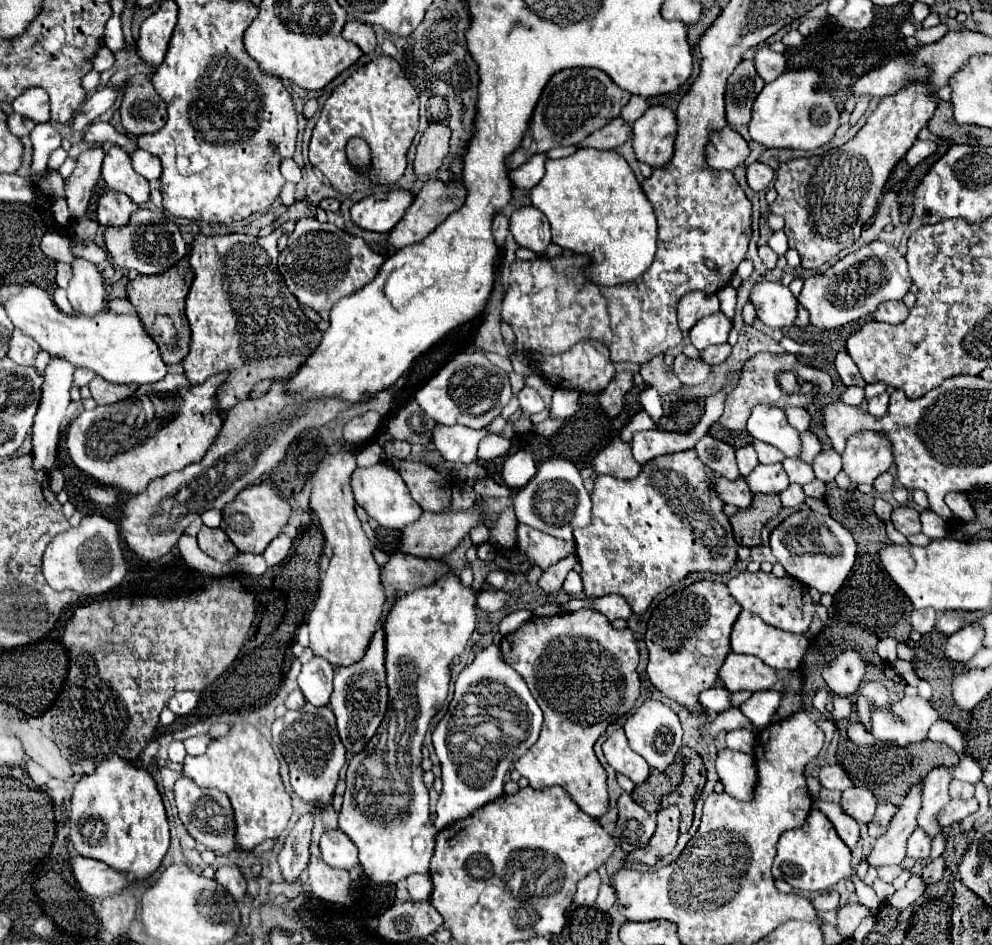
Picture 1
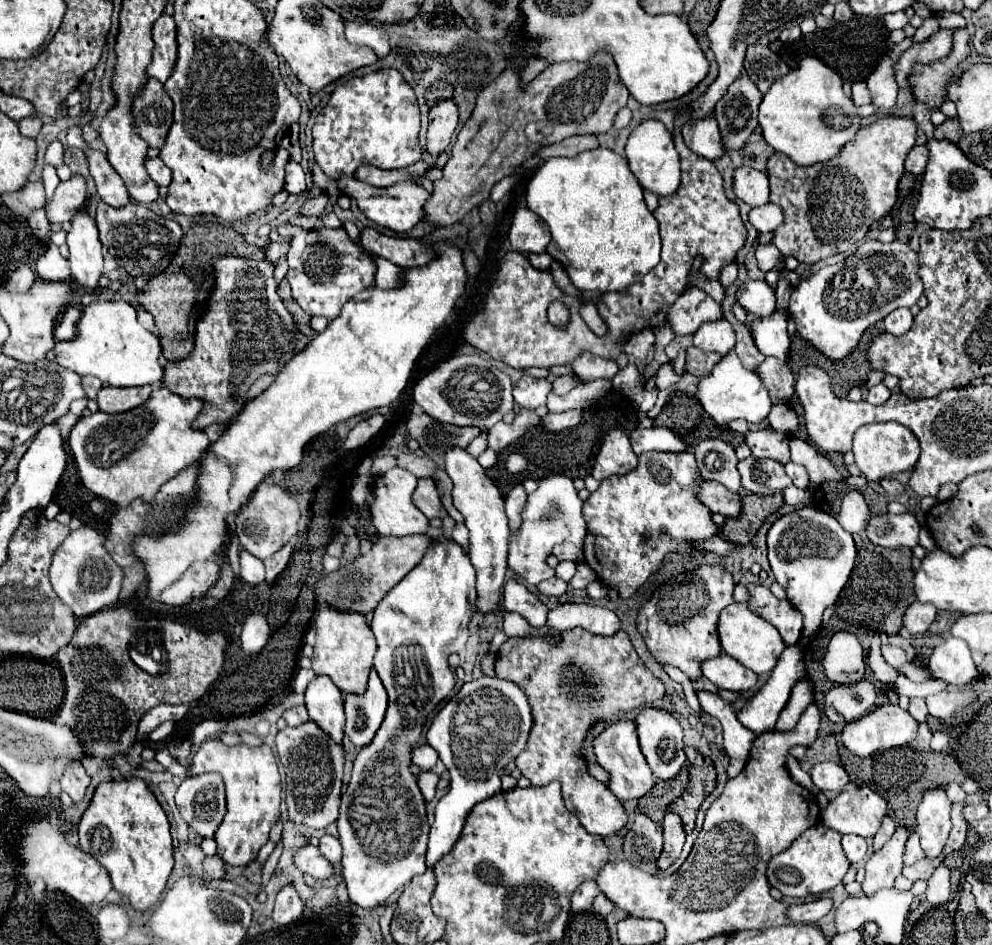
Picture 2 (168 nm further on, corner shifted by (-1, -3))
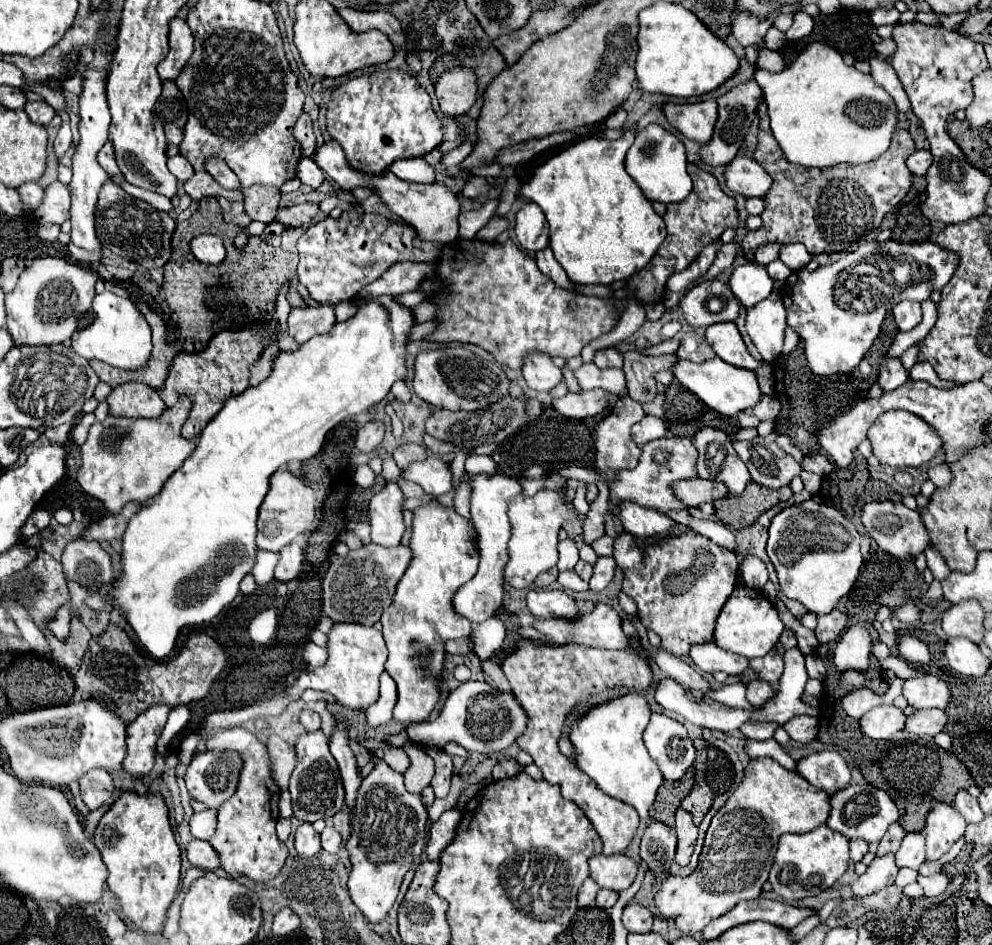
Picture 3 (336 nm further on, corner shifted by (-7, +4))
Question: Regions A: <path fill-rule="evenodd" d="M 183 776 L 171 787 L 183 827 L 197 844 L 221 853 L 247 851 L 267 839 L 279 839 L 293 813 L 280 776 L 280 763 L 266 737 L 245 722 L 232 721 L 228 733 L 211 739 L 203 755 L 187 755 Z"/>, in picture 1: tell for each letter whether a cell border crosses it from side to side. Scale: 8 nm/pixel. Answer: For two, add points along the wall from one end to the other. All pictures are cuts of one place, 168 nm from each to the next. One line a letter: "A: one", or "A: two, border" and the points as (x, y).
A: two, border (183, 776), (204, 787), (218, 788), (226, 795), (233, 810), (235, 840), (239, 850)

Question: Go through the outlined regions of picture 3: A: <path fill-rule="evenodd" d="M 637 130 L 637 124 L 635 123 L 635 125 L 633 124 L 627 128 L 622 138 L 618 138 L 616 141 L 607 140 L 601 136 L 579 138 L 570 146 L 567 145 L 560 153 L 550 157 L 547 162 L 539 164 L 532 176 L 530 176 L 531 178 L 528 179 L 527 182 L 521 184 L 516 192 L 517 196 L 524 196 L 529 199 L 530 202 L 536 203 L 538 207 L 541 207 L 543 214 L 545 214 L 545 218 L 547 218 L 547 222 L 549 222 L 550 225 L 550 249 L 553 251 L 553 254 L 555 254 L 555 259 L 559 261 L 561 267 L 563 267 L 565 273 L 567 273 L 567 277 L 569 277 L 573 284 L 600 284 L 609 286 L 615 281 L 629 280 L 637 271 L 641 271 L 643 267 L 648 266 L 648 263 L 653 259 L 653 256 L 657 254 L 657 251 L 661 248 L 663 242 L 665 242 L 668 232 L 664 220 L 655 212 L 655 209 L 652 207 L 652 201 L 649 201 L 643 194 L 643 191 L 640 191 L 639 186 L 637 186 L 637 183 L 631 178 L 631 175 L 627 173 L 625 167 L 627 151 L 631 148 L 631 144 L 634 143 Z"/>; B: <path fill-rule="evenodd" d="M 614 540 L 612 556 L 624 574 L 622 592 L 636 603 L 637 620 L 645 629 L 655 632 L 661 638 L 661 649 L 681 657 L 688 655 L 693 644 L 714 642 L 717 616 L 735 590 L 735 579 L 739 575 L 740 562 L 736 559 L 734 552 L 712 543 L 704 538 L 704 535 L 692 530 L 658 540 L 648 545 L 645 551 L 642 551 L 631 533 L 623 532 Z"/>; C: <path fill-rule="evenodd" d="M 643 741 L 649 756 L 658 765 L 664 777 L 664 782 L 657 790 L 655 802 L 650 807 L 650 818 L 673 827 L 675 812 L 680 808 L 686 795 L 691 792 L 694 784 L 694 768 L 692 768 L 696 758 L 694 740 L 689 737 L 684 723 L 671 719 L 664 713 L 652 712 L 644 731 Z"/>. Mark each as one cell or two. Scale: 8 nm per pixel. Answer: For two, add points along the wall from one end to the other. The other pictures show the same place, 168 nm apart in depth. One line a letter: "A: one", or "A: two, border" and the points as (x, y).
A: one
B: one
C: two, border (691, 768), (675, 781), (664, 780)

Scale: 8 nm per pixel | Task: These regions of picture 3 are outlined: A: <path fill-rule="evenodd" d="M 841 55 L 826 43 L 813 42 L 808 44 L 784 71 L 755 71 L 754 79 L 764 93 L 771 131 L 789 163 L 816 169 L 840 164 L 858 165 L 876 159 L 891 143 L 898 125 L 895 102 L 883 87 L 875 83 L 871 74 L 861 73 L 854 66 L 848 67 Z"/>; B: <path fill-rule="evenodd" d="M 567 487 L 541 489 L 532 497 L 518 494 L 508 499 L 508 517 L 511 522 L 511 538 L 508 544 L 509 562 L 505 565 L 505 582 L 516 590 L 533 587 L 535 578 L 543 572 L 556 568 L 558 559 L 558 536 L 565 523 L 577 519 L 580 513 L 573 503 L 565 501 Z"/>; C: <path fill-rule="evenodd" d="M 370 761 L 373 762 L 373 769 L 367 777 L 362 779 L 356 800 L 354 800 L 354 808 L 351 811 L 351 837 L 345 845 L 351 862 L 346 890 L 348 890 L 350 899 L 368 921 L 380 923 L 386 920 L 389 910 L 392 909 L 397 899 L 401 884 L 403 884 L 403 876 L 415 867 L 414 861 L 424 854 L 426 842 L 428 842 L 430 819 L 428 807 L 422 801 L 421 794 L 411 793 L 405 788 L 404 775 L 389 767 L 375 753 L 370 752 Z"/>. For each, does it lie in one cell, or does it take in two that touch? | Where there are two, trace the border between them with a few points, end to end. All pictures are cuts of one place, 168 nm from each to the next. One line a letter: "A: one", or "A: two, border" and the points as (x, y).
A: one
B: one
C: one

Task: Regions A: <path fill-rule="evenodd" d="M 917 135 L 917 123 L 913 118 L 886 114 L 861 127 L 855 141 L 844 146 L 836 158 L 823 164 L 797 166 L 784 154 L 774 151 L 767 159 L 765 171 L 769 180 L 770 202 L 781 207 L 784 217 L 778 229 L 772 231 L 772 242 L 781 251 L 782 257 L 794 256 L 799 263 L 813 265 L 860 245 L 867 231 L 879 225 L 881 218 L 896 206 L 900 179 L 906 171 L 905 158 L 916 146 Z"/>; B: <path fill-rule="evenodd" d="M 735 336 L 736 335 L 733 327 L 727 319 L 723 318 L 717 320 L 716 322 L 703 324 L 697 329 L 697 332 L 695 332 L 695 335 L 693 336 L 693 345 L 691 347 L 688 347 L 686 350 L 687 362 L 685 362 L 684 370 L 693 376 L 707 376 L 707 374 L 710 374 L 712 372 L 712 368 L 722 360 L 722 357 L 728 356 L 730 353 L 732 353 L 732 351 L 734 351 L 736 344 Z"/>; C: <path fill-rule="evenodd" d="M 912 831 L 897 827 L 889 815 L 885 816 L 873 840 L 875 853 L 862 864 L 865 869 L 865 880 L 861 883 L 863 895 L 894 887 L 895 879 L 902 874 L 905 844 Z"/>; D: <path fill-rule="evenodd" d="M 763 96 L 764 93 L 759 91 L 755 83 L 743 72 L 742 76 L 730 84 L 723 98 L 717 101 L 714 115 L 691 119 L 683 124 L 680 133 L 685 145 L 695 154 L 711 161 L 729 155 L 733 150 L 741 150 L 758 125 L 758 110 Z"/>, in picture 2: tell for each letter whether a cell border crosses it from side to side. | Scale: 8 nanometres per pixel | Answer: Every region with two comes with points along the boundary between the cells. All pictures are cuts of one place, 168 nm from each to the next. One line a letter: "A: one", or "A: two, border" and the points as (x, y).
A: one
B: two, border (693, 345), (707, 351), (714, 351), (722, 356)
C: two, border (898, 827), (888, 840), (875, 851)
D: two, border (714, 115), (720, 135), (726, 154)

